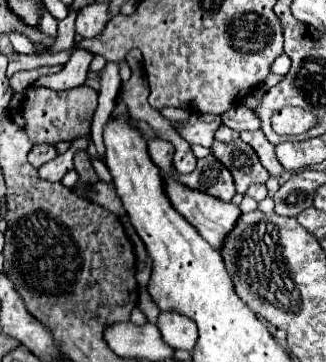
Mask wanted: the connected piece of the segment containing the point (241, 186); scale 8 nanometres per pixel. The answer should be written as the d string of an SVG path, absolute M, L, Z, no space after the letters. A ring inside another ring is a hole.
M215 141L211 145L211 153L231 171L237 193L245 193L251 185L267 183L269 179L269 173L261 165L253 147L243 141L231 141L231 143Z

